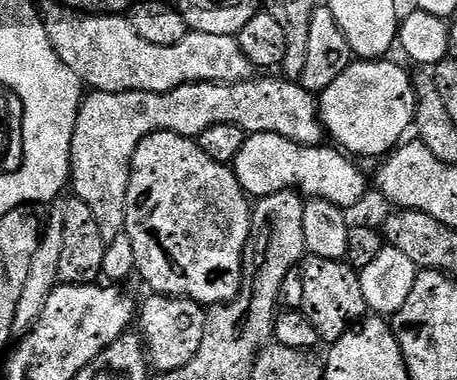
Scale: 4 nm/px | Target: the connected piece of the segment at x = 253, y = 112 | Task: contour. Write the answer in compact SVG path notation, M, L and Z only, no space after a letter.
M283 78L280 79L252 79L249 81L249 83L236 83L233 85L233 87L224 87L228 85L223 85L221 82L219 83L187 83L186 85L179 87L178 89L174 89L173 91L167 91L166 93L146 93L145 91L127 91L126 93L106 93L105 91L92 91L91 93L85 94L83 96L82 102L79 104L78 110L80 112L77 113L75 112L74 115L74 122L71 124L70 127L70 167L71 167L71 175L70 175L70 187L71 190L76 190L73 191L75 198L78 198L85 204L85 206L91 207L94 210L94 216L96 218L96 224L100 227L100 235L104 239L105 244L110 244L116 240L118 236L121 235L121 233L125 230L126 227L126 214L124 215L124 202L127 201L128 199L128 191L130 192L130 166L131 166L131 161L132 161L132 153L134 149L136 148L141 141L146 138L148 135L153 135L154 133L158 133L159 131L169 131L170 133L178 133L179 135L186 135L189 137L198 137L202 132L204 132L206 129L210 129L211 127L218 127L220 125L226 125L226 124L231 124L234 127L240 128L241 131L247 133L248 135L257 135L258 133L274 133L278 137L284 137L286 139L289 139L290 141L294 141L295 143L300 144L301 147L315 147L317 144L321 142L320 135L321 132L318 130L318 119L317 119L317 111L318 111L318 99L315 94L311 91L307 91L306 88L301 87L299 82L296 81L285 81Z

